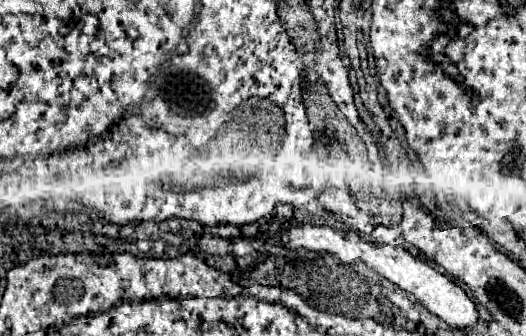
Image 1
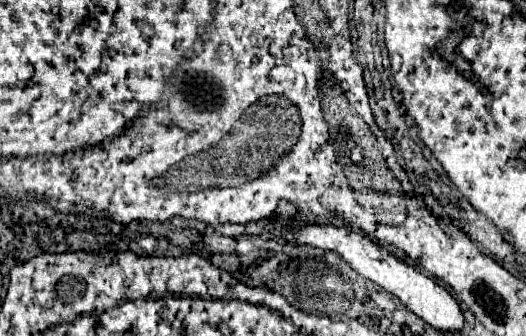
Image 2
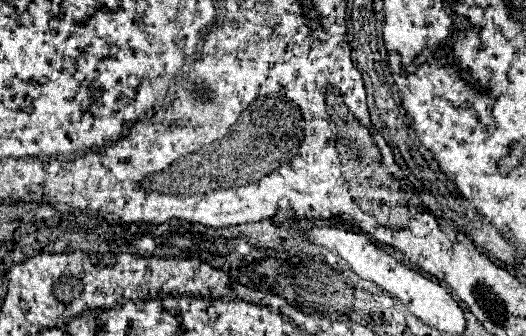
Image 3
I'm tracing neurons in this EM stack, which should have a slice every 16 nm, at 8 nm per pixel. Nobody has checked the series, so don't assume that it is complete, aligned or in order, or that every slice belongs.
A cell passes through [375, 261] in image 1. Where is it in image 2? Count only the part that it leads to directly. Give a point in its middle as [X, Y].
[433, 304]

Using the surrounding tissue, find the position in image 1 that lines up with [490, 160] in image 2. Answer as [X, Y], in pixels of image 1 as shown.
[475, 164]

